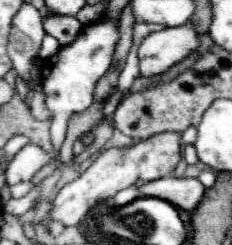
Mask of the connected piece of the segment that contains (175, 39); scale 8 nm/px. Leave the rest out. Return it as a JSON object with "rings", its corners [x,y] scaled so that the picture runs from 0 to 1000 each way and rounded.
{"rings":[[[823,90],[642,139],[599,188],[608,310],[651,318],[720,294],[858,196],[858,155],[866,131]]]}

